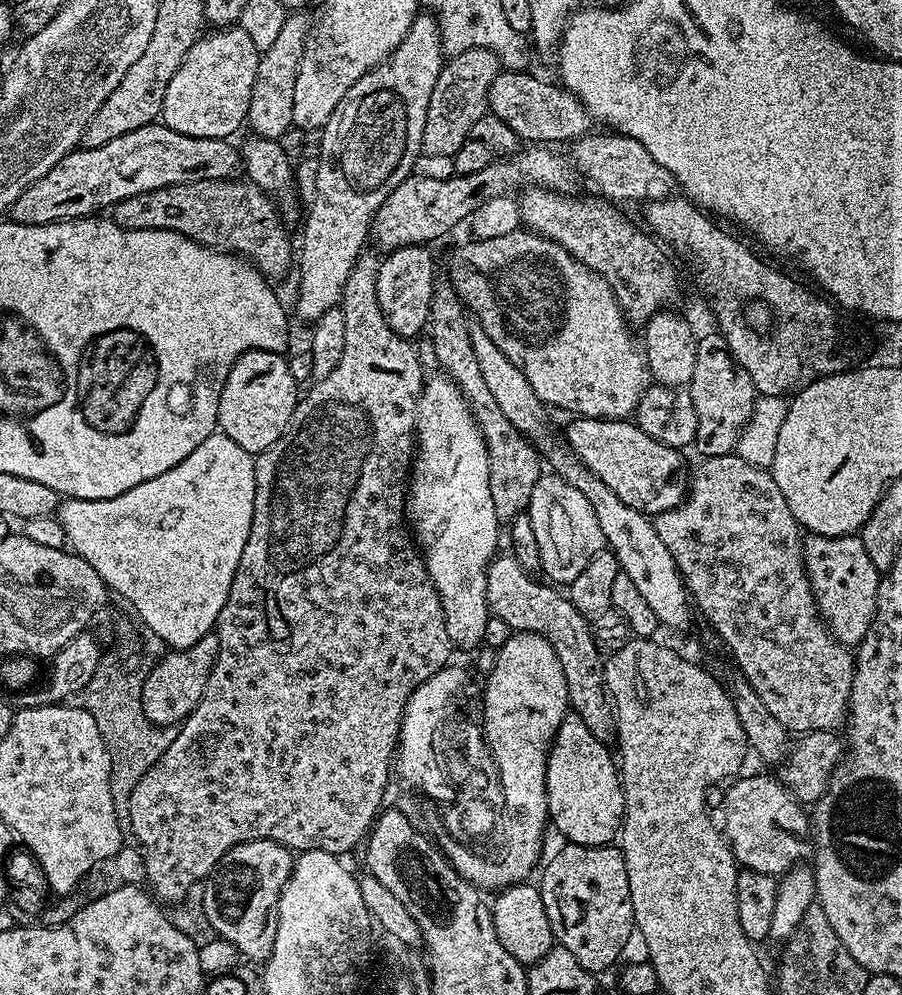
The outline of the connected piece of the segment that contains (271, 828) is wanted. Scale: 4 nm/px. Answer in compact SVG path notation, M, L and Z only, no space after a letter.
M371 251L361 252L356 260L354 270L350 278L346 278L344 293L340 295L339 308L342 310L342 319L346 321L346 346L342 349L342 358L338 358L338 366L326 374L326 378L316 380L313 388L308 393L299 397L294 414L288 423L288 429L264 452L255 457L256 462L256 493L254 494L254 518L250 522L250 534L246 538L246 546L242 549L242 558L238 562L238 570L234 574L234 582L230 586L230 594L226 598L226 606L222 606L222 614L216 616L216 627L214 629L220 649L218 658L214 662L214 670L210 674L210 682L206 682L206 690L202 690L202 702L193 712L186 717L184 723L179 725L177 736L173 735L168 741L167 748L160 756L160 761L153 768L148 768L146 774L134 786L134 790L128 799L128 809L130 818L127 827L132 828L136 835L135 843L144 854L144 865L146 866L146 884L150 889L151 895L155 897L161 905L175 906L181 900L184 900L189 891L194 886L208 879L208 875L216 869L216 864L222 857L228 853L231 848L239 844L245 844L251 840L273 840L282 846L295 850L297 853L309 852L310 850L322 850L323 852L335 852L345 854L356 843L363 841L368 833L372 831L372 826L376 822L377 816L382 811L383 796L388 788L390 773L388 773L388 763L392 756L397 755L398 741L400 738L400 723L404 717L404 711L408 705L408 699L434 674L438 674L449 663L448 655L454 652L454 645L450 642L450 634L446 634L446 618L442 610L442 602L438 598L438 590L434 590L434 582L424 565L424 557L409 525L406 523L406 481L410 476L410 469L414 463L414 433L416 431L416 415L418 414L418 402L420 401L420 391L424 388L426 372L420 369L420 360L416 357L416 352L412 349L413 341L411 339L394 334L390 330L390 322L386 322L386 314L382 314L382 306L378 306L378 290L376 289L376 275L380 269L380 260L372 257Z

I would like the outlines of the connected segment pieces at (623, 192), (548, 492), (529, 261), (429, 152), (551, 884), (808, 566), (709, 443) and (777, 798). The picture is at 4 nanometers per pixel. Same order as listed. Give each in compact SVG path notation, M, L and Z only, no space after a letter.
M619 134L607 135L580 136L570 144L573 168L583 179L585 176L597 188L595 191L603 199L609 202L621 202L620 200L647 202L661 200L677 191L678 185L676 179L670 174L670 170L666 170L664 166L658 166L658 162L654 162L650 150L646 150L642 142Z
M541 475L538 486L534 486L534 494L530 494L526 514L534 526L534 542L538 542L540 572L553 585L571 586L574 578L582 574L586 562L590 562L594 554L605 551L602 526L598 526L594 506L561 476Z
M517 230L510 234L502 234L502 238L486 238L485 240L473 239L472 244L464 244L452 256L448 264L447 279L455 288L457 295L463 301L463 306L474 319L477 320L486 334L492 338L495 346L502 350L526 376L530 382L531 389L549 409L561 408L564 412L573 412L571 415L576 418L603 418L605 420L622 420L631 417L640 405L640 400L650 387L650 373L648 370L648 359L644 356L644 350L639 339L632 337L633 329L630 322L624 316L623 310L618 306L616 295L610 290L610 286L597 272L592 272L585 264L578 262L558 242L548 240L536 232Z
M475 48L451 57L441 68L438 82L434 82L430 94L430 106L426 106L426 126L422 130L422 152L427 156L444 156L451 158L467 140L470 139L478 118L488 112L488 95L494 78L501 72L500 59L490 50Z
M565 843L564 849L544 868L538 879L542 894L542 906L546 906L546 918L550 918L555 943L574 954L578 966L587 972L601 974L624 952L628 939L634 936L632 899L630 898L630 878L626 874L626 862L619 847L612 844L602 846L582 846Z
M859 535L803 537L804 571L812 583L816 611L828 625L833 640L845 646L858 646L872 628L881 573L870 562Z
M711 331L697 339L698 358L694 362L694 378L686 385L688 393L694 398L694 414L698 414L694 448L704 458L735 453L736 443L746 422L750 422L758 395L754 382L750 382L750 374L746 374L746 370L742 370L730 354L726 338L719 331Z
M744 774L733 779L727 788L724 808L728 813L724 824L722 820L722 831L741 869L779 878L797 867L803 856L813 855L809 813L779 779Z

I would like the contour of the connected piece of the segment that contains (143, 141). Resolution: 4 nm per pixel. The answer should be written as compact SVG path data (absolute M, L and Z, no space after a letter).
M162 122L147 124L138 130L130 130L130 134L122 134L106 142L106 146L97 148L77 147L62 157L53 168L38 182L26 186L22 194L12 203L10 220L13 224L53 224L59 220L81 220L83 216L95 216L103 213L103 208L111 209L122 198L130 198L134 194L146 194L150 190L158 190L175 184L185 184L191 180L230 180L239 177L242 172L242 152L228 140L218 138L194 138L190 134L178 134L178 130L170 130Z

